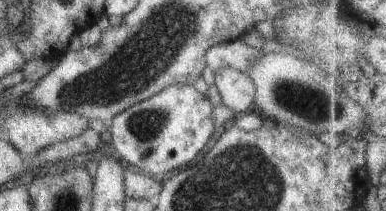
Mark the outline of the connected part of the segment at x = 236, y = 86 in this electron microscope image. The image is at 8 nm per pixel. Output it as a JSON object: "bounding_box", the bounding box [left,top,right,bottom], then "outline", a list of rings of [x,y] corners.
{"bounding_box":[213,67,254,116],"outline":[[[224,67],[213,70],[214,85],[221,97],[221,103],[236,116],[252,111],[254,83],[243,71]]]}

